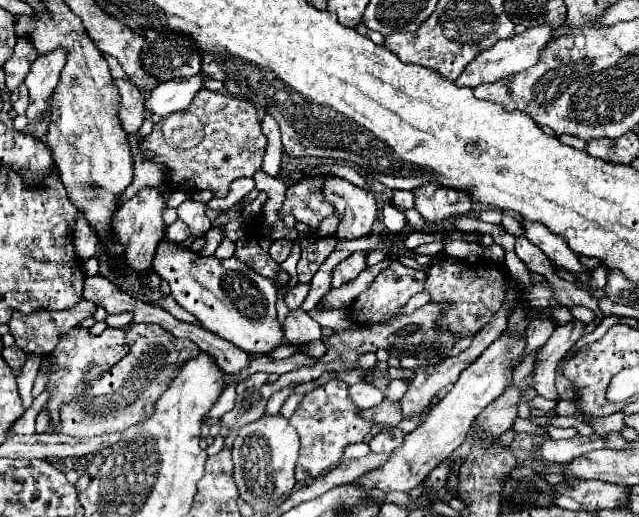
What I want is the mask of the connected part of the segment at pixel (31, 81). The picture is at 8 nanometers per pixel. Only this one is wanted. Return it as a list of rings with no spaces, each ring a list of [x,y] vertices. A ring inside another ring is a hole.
[[[54,49],[48,55],[40,55],[26,77],[26,87],[30,91],[30,105],[26,111],[26,117],[30,121],[36,121],[38,115],[42,115],[46,109],[50,109],[48,99],[52,97],[58,79],[60,79],[60,71],[66,63],[66,51]]]

